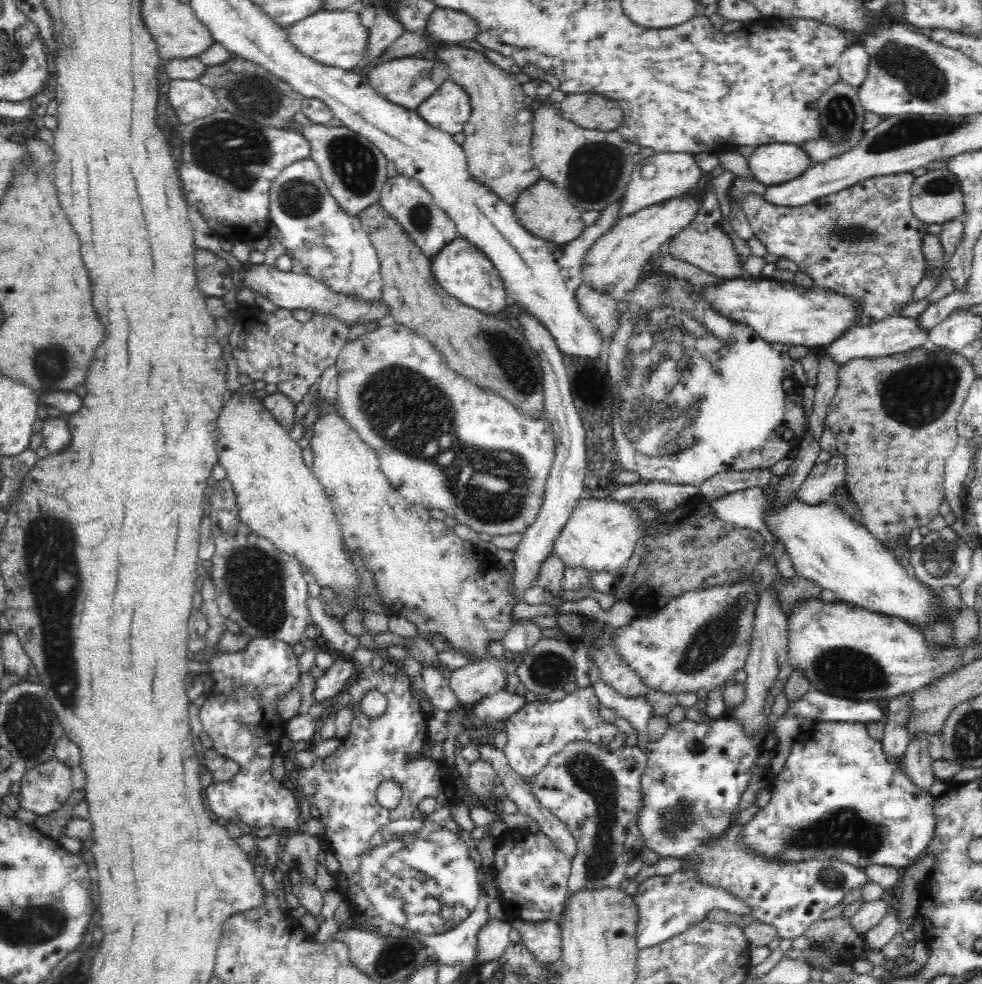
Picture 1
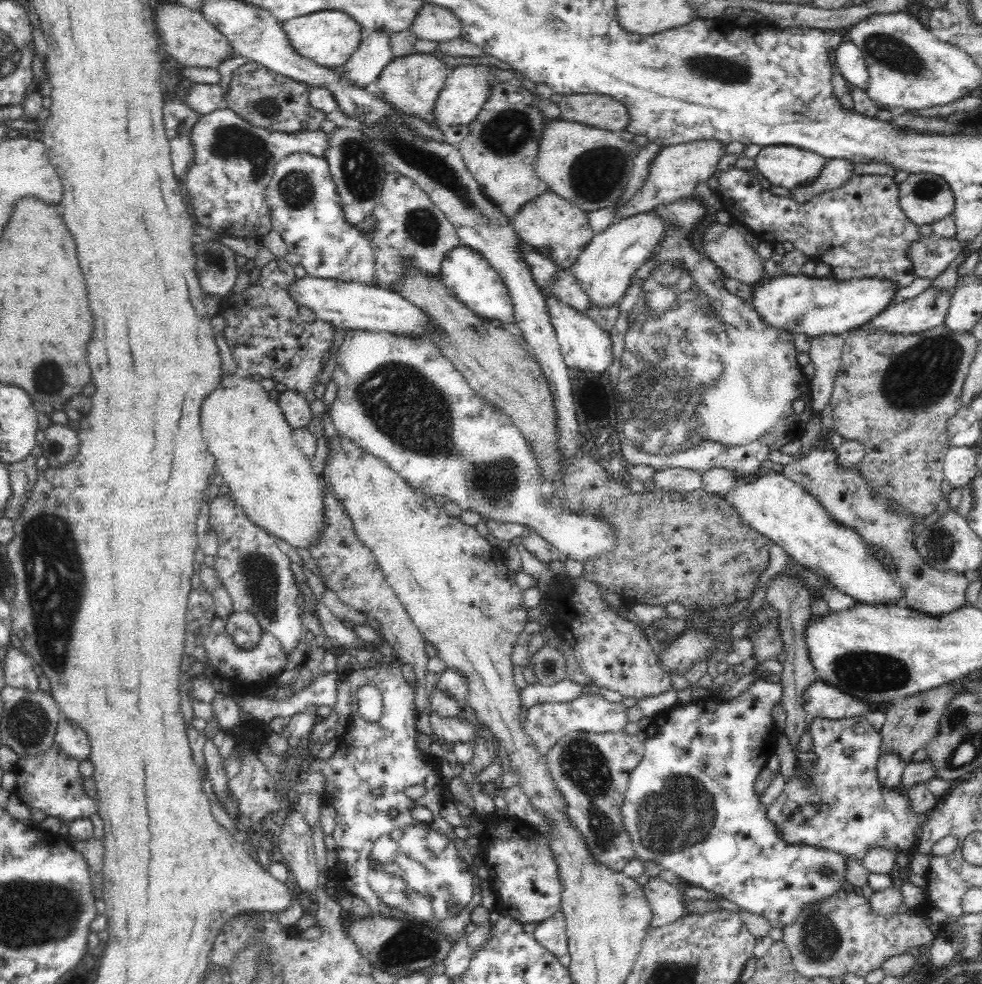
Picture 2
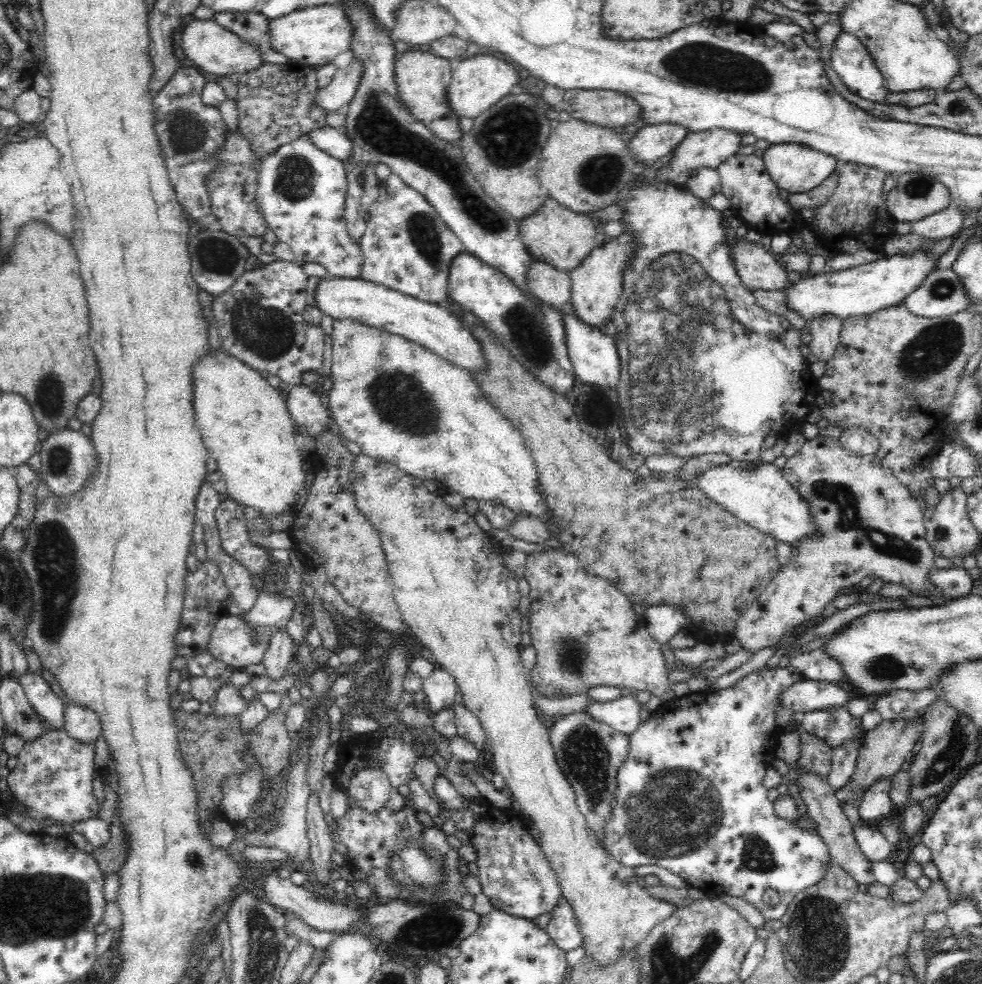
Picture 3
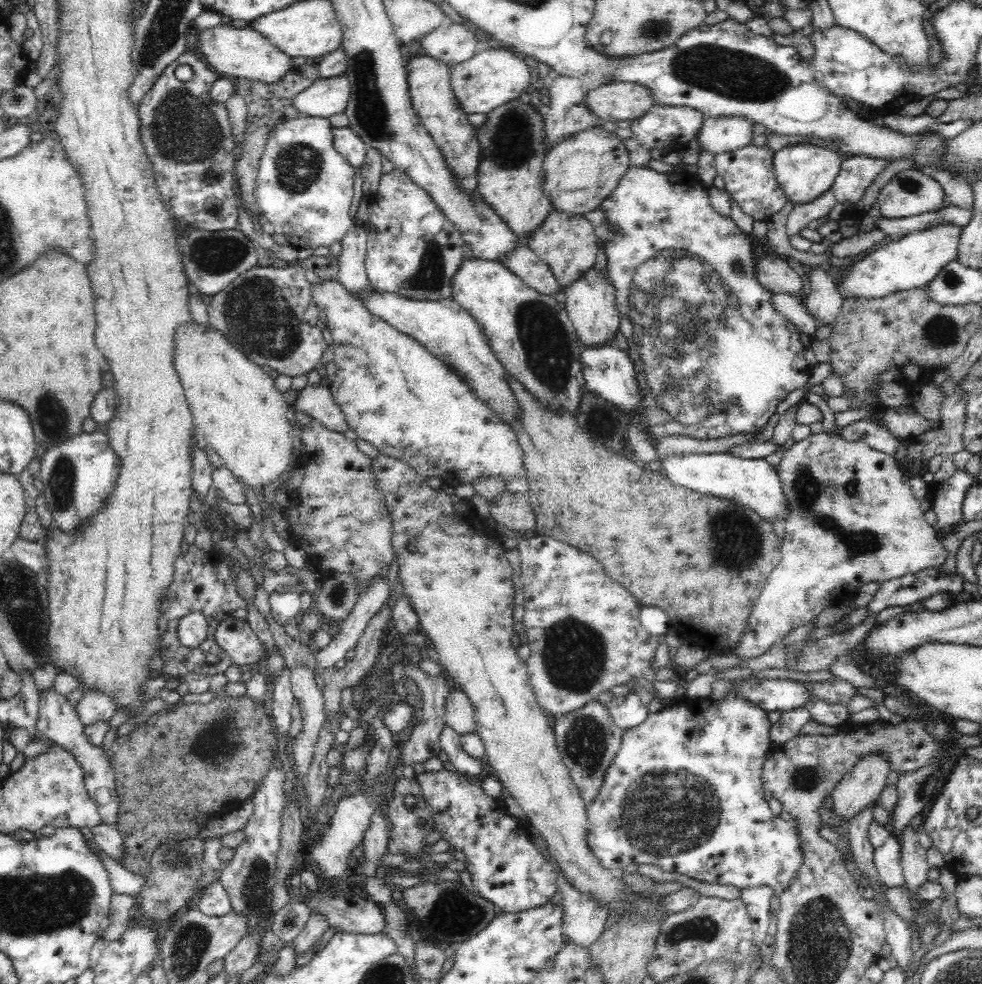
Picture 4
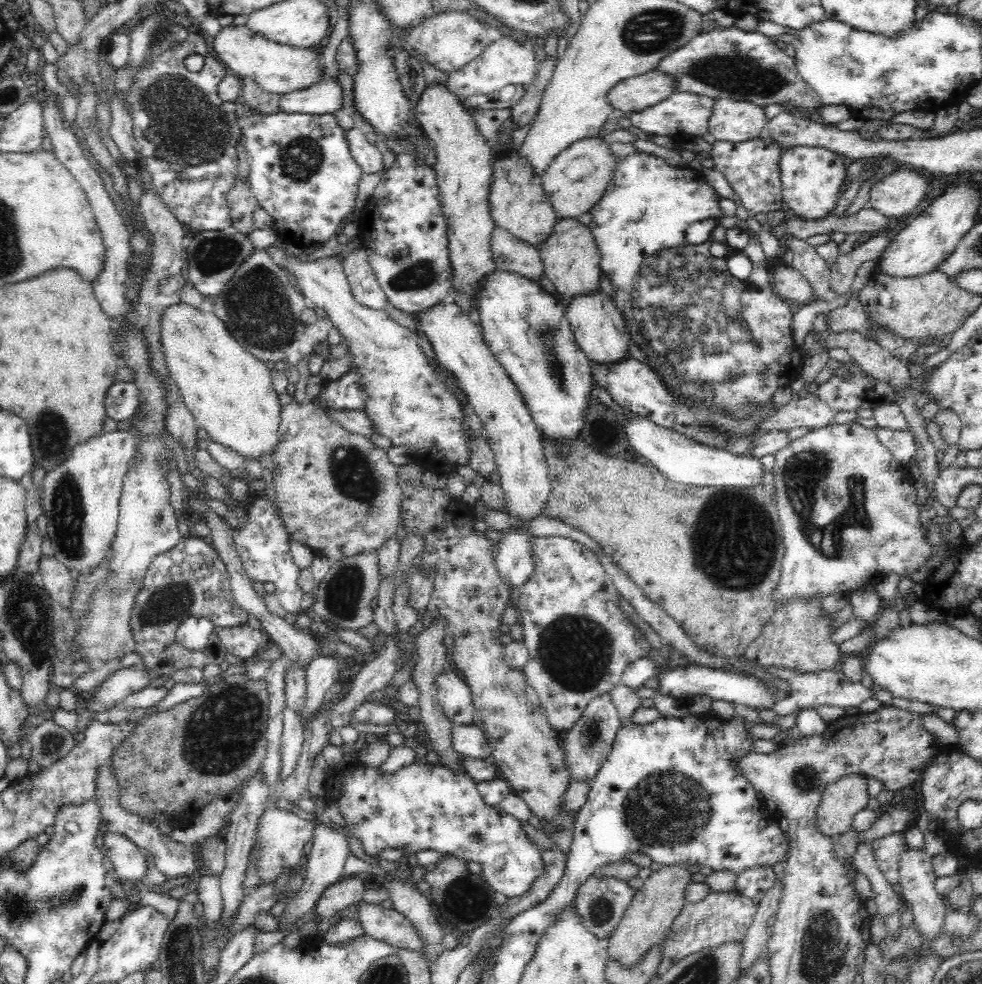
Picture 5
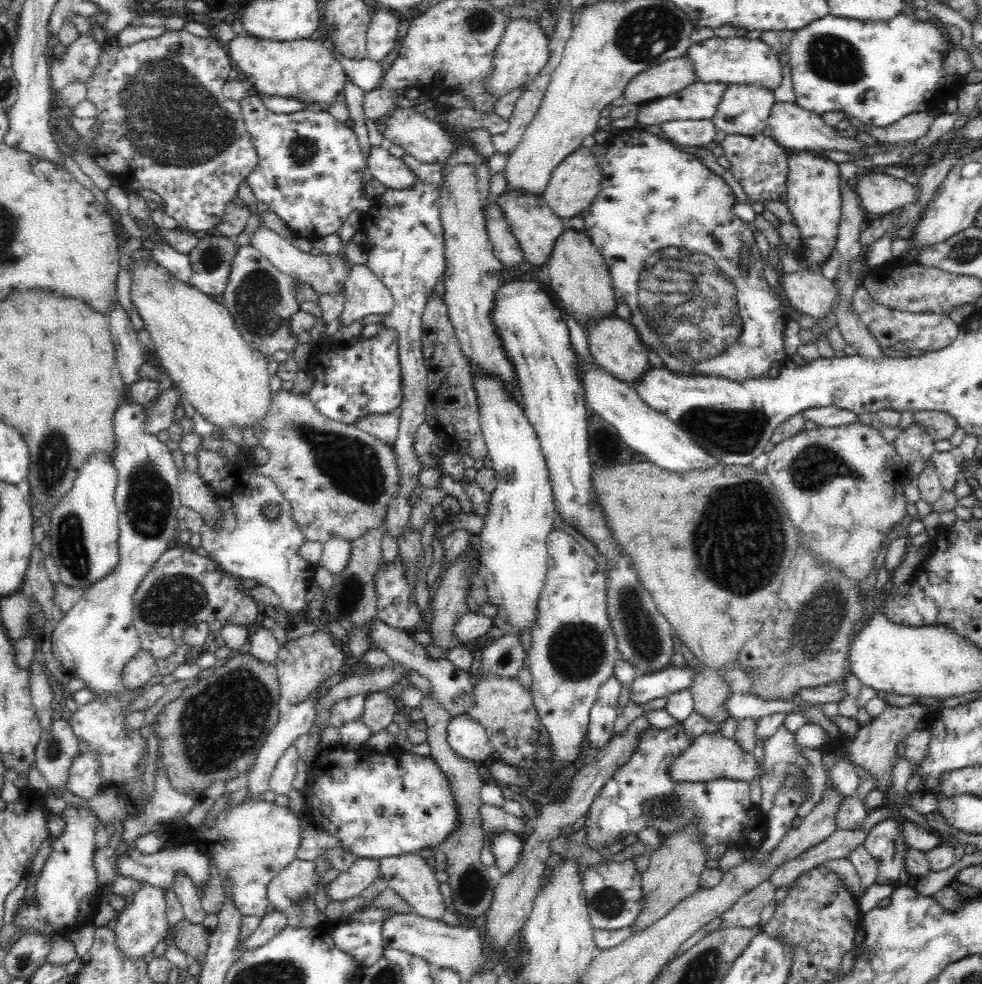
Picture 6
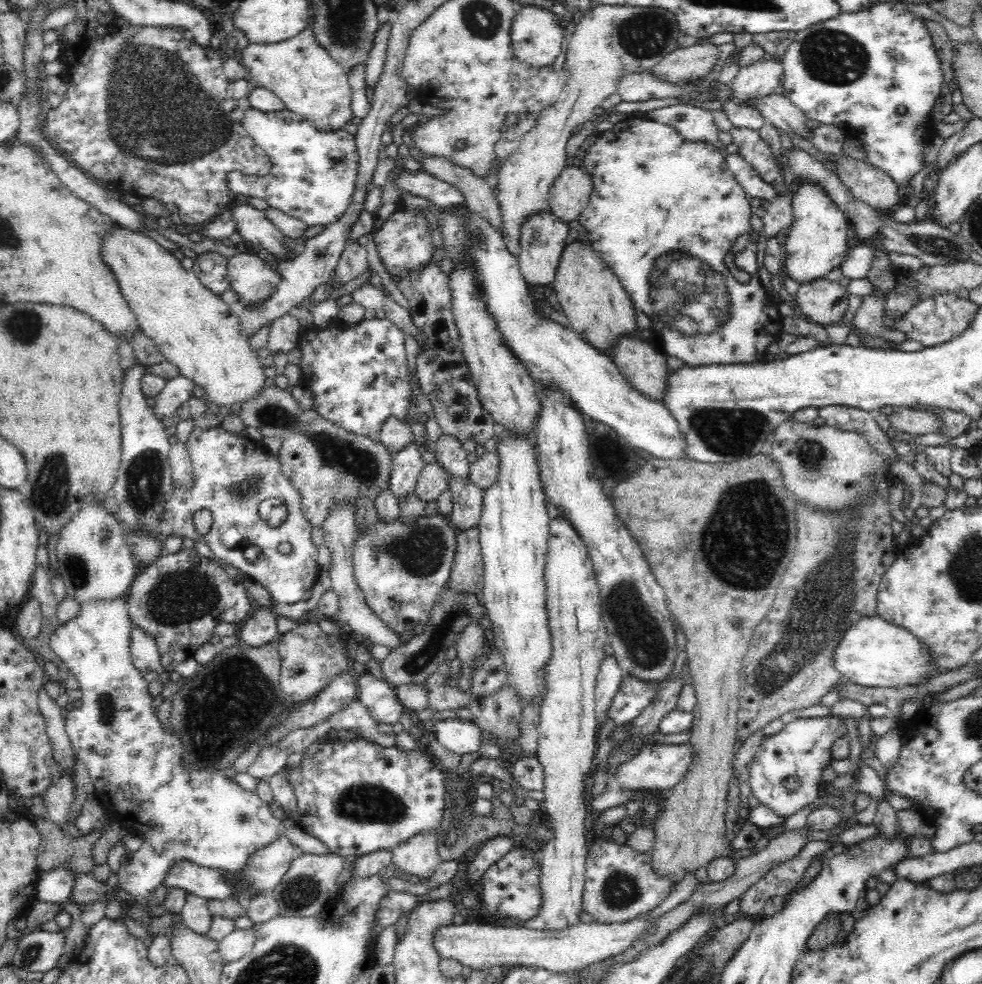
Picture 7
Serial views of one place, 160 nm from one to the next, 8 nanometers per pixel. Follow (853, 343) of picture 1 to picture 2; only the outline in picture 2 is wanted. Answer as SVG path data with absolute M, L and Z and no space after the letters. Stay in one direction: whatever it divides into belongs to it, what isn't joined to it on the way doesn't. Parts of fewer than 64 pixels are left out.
M925 289L913 299L898 304L888 304L862 327L864 331L882 331L890 335L917 335L944 322L951 298L950 291Z

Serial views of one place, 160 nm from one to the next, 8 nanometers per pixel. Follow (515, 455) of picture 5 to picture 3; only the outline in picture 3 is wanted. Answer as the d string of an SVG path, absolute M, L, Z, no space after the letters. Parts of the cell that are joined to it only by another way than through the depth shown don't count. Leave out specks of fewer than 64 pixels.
M338 277L322 278L315 287L314 301L314 306L320 309L322 314L335 321L358 321L401 336L411 343L425 346L430 352L461 366L470 374L482 372L482 368L486 368L478 341L472 338L470 331L460 324L455 315L437 303L427 303L367 280Z

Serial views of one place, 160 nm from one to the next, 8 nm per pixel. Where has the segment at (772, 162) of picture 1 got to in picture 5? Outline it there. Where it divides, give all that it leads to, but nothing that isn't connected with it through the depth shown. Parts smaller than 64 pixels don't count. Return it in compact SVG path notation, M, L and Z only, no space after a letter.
M790 146L782 149L778 166L783 202L789 213L801 219L820 219L831 214L838 200L838 194L842 192L840 186L844 183L847 164L842 161L843 157L823 146Z

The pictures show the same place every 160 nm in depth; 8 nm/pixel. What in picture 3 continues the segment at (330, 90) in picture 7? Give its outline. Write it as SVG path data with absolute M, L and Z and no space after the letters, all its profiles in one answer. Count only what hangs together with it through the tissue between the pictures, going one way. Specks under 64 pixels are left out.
M214 20L188 21L182 30L180 40L185 62L192 62L195 67L217 76L246 73L259 68L259 64L263 62L260 57L262 50L240 40L238 35L226 30Z

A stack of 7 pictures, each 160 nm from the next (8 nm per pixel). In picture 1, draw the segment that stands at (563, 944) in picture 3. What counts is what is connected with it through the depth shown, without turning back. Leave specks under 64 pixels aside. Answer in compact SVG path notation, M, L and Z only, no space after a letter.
M513 919L510 924L520 933L520 944L530 952L535 962L547 965L561 959L561 931L555 920L530 923Z

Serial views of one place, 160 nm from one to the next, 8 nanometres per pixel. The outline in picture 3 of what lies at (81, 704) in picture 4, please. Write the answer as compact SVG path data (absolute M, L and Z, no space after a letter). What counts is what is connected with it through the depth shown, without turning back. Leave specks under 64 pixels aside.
M74 703L64 706L62 731L78 743L93 746L94 740L100 736L98 716L90 709L82 708Z

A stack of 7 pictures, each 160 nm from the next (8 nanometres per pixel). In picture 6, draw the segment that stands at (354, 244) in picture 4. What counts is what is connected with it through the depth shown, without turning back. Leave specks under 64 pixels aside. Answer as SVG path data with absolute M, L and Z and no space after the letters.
M366 264L350 266L344 295L343 310L338 318L340 329L361 322L370 314L386 314L394 306L390 291Z

